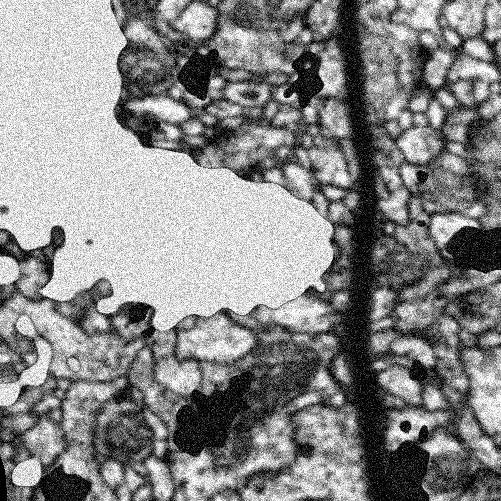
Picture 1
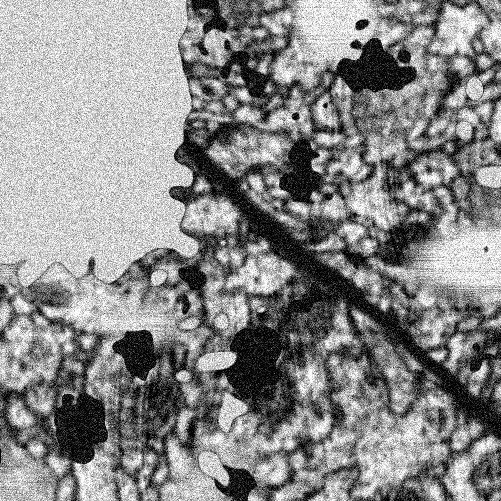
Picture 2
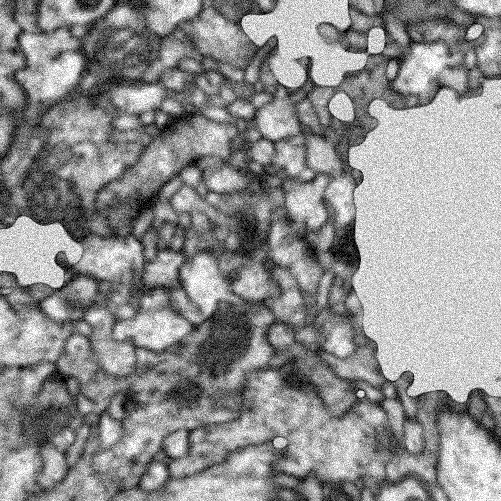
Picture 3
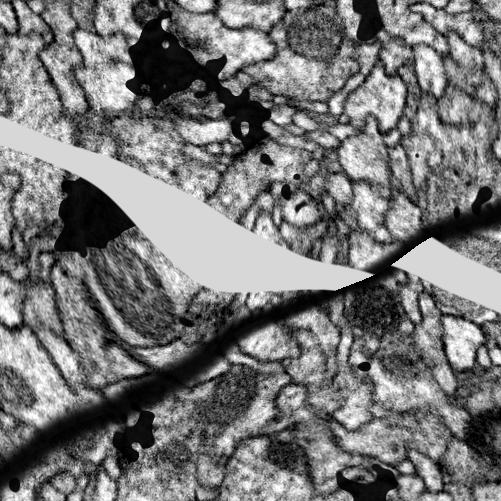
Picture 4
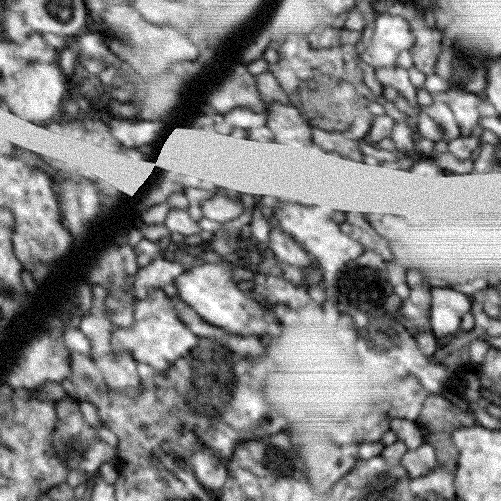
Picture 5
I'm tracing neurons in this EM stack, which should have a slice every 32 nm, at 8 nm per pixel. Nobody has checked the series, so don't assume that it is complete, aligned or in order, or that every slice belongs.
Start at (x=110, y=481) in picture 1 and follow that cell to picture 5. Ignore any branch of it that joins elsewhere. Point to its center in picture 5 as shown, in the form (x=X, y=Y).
(x=63, y=494)

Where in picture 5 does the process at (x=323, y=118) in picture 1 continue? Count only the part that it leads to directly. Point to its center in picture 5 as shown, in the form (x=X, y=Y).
(x=294, y=136)

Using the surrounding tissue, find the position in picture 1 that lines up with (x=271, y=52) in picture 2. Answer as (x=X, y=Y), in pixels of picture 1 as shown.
(x=307, y=3)

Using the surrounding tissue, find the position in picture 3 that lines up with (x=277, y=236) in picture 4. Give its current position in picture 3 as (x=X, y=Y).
(x=201, y=203)

